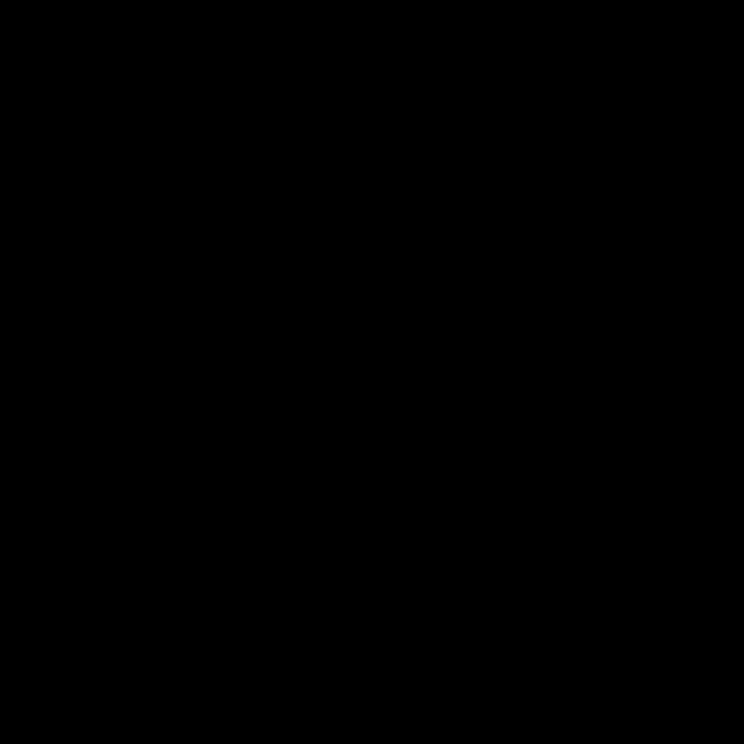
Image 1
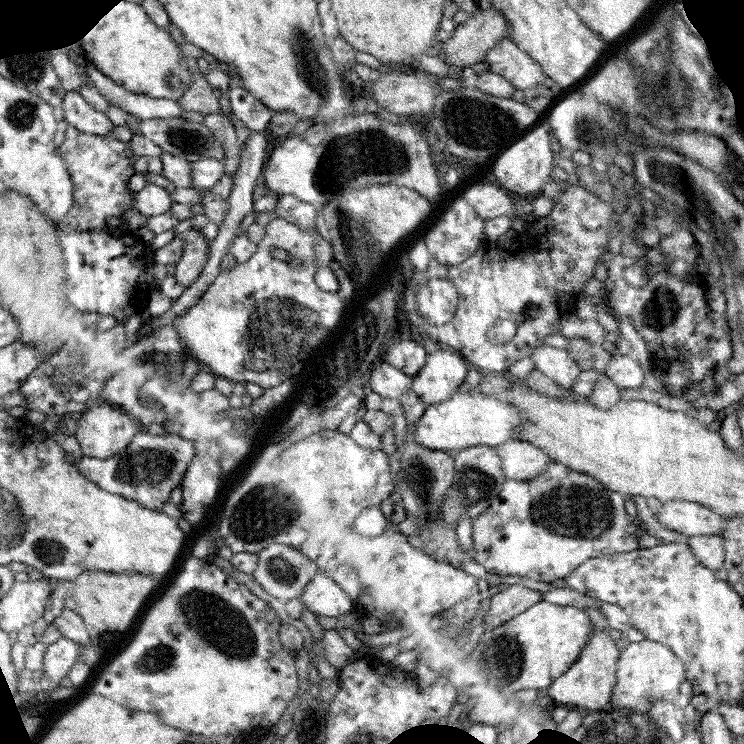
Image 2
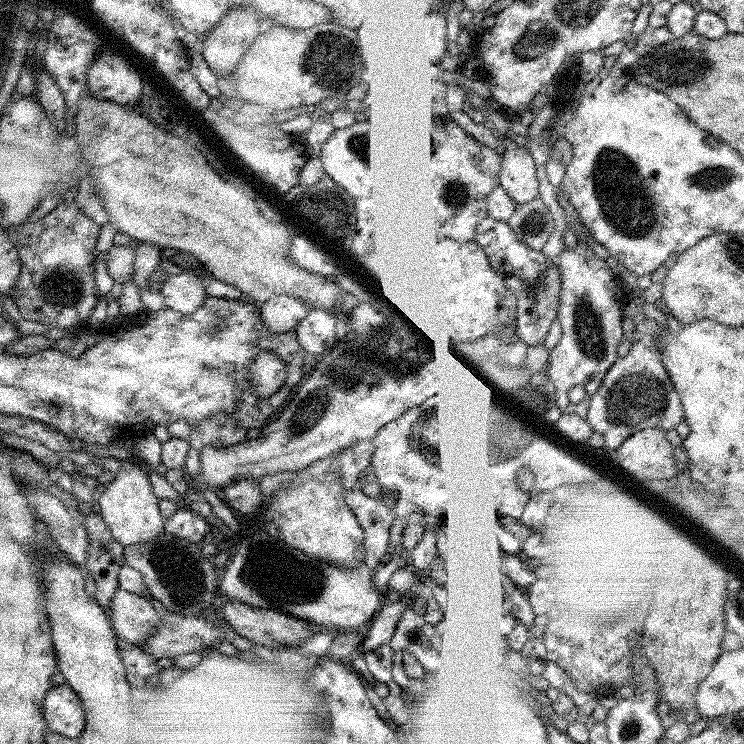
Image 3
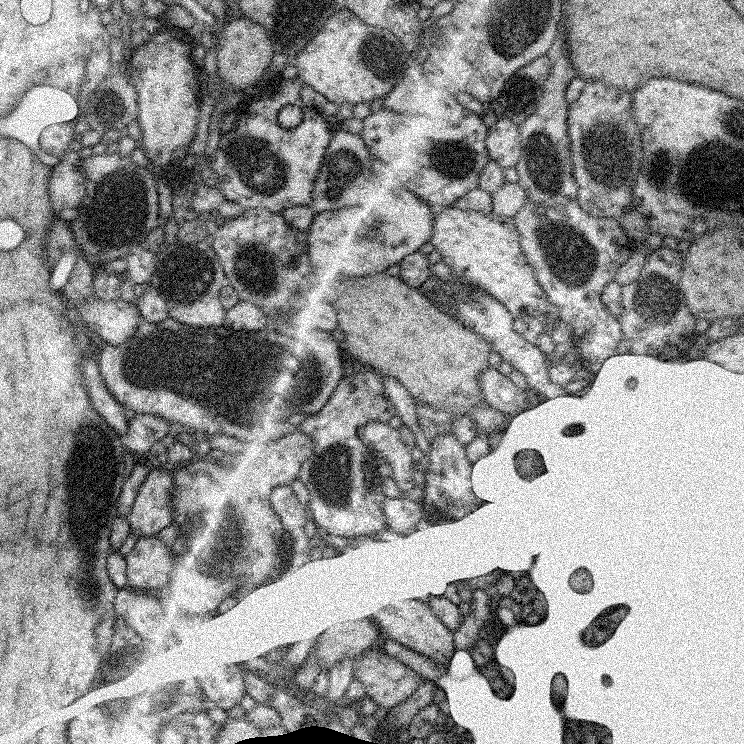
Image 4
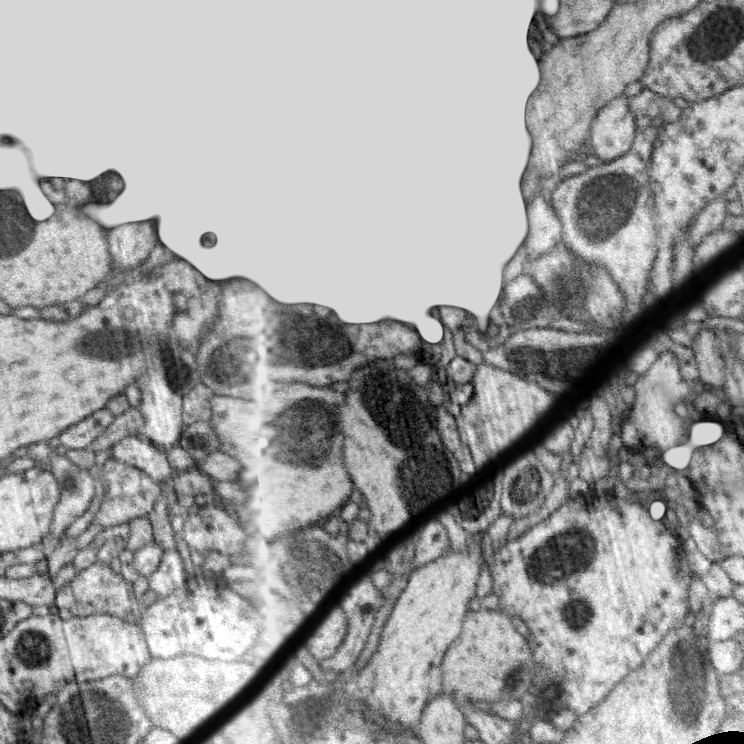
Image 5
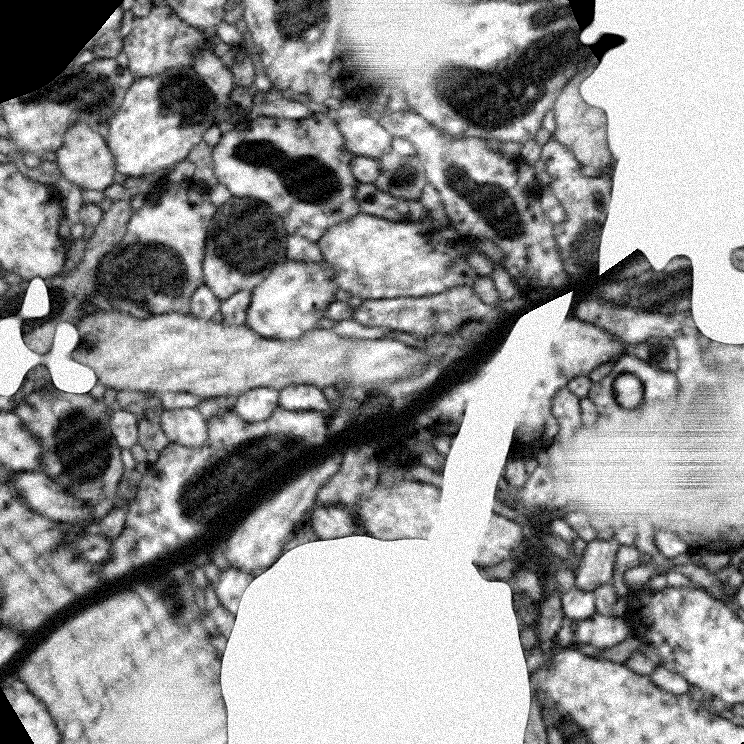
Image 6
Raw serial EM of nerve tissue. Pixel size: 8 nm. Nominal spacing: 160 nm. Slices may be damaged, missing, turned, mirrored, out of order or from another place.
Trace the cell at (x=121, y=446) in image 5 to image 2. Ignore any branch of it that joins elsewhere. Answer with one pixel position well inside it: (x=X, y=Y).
(x=231, y=145)

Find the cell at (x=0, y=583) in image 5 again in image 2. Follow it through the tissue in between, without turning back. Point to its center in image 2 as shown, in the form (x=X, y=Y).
(x=79, y=115)

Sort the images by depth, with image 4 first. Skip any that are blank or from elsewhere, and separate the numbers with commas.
4, 6, 3, 2, 5

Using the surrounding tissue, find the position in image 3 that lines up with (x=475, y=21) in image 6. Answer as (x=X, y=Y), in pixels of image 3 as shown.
(x=673, y=135)

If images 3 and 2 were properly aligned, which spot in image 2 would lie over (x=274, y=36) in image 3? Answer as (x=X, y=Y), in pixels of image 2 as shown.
(x=548, y=670)

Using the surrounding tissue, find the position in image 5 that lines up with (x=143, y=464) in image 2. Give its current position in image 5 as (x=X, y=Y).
(x=357, y=600)

